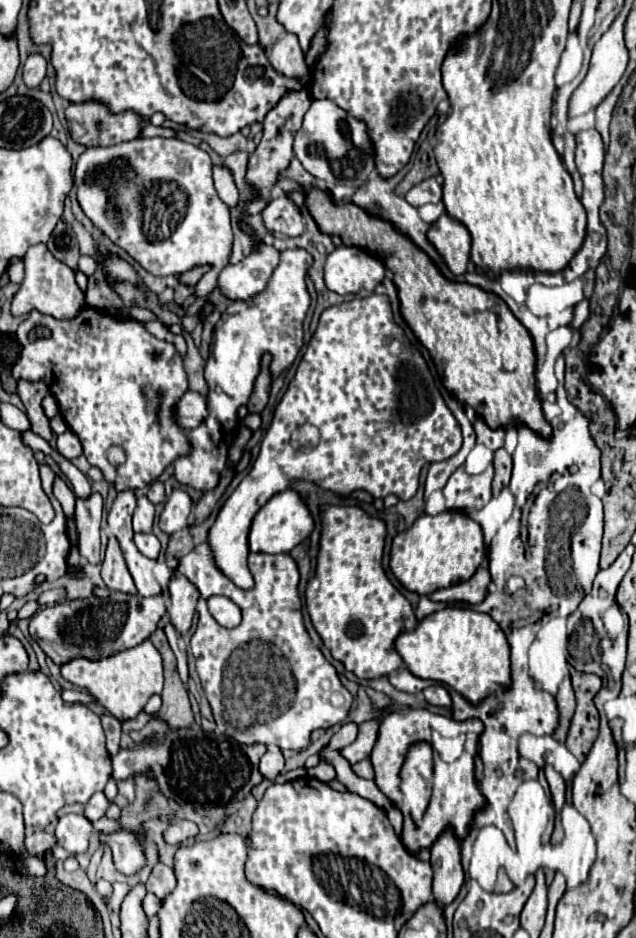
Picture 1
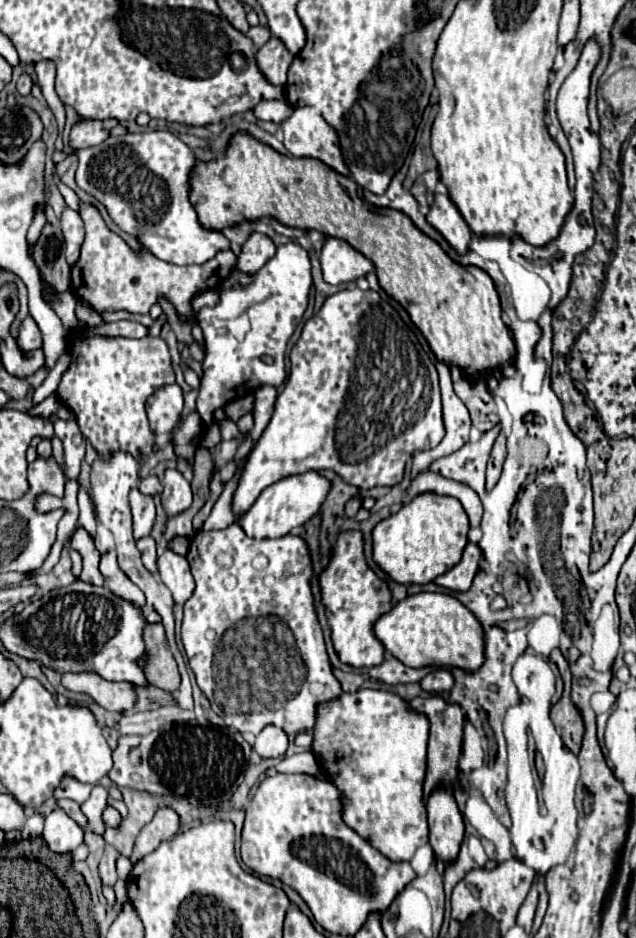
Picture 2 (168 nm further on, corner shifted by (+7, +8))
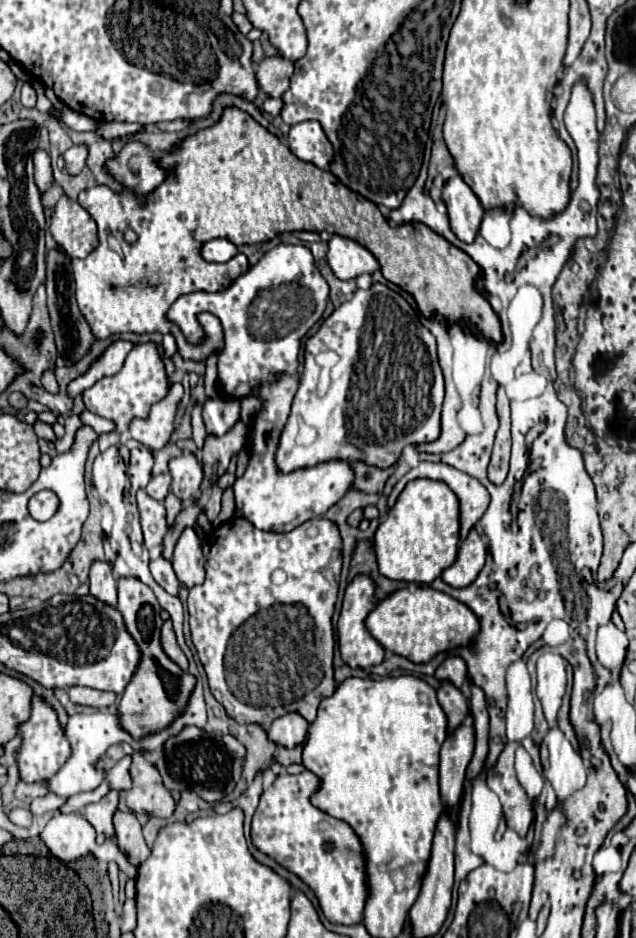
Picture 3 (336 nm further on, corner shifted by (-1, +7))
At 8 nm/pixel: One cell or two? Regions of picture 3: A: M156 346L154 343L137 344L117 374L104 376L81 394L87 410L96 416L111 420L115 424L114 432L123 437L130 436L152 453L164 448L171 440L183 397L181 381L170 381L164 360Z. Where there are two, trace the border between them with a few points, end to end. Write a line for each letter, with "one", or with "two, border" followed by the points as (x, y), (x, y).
A: two, border (172, 382), (165, 395), (151, 407), (144, 418), (135, 417), (129, 423), (128, 435)

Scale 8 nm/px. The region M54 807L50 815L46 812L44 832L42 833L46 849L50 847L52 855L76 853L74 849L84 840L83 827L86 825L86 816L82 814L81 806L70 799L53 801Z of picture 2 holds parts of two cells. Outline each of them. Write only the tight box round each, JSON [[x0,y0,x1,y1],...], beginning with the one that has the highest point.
[[53,798,87,827],[42,807,84,855]]

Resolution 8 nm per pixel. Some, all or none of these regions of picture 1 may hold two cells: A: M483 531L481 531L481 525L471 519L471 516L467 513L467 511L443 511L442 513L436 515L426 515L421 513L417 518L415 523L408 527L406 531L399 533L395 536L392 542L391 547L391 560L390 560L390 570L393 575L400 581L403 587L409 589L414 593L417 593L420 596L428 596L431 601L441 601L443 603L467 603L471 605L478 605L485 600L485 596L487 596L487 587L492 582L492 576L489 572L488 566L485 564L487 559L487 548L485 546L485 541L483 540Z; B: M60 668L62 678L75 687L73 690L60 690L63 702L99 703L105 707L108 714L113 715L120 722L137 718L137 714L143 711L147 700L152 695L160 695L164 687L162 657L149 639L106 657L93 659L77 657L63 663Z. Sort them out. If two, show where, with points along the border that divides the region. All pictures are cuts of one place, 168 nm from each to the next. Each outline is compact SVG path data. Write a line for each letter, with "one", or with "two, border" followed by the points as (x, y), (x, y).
A: two, border (485, 564), (469, 580), (438, 588), (428, 596)
B: two, border (74, 688), (81, 688), (87, 691), (98, 702)

